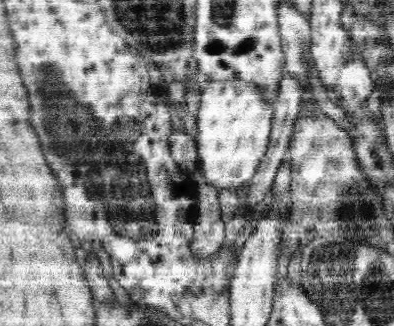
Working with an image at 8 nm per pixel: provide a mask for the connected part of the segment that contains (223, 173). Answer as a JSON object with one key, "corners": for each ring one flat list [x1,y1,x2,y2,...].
{"corners":[[239,76,214,81,219,83,211,83,201,93,203,99,196,113,198,165,206,183,235,193,252,180,268,150,274,112,271,102,264,95,265,88,257,82]]}

